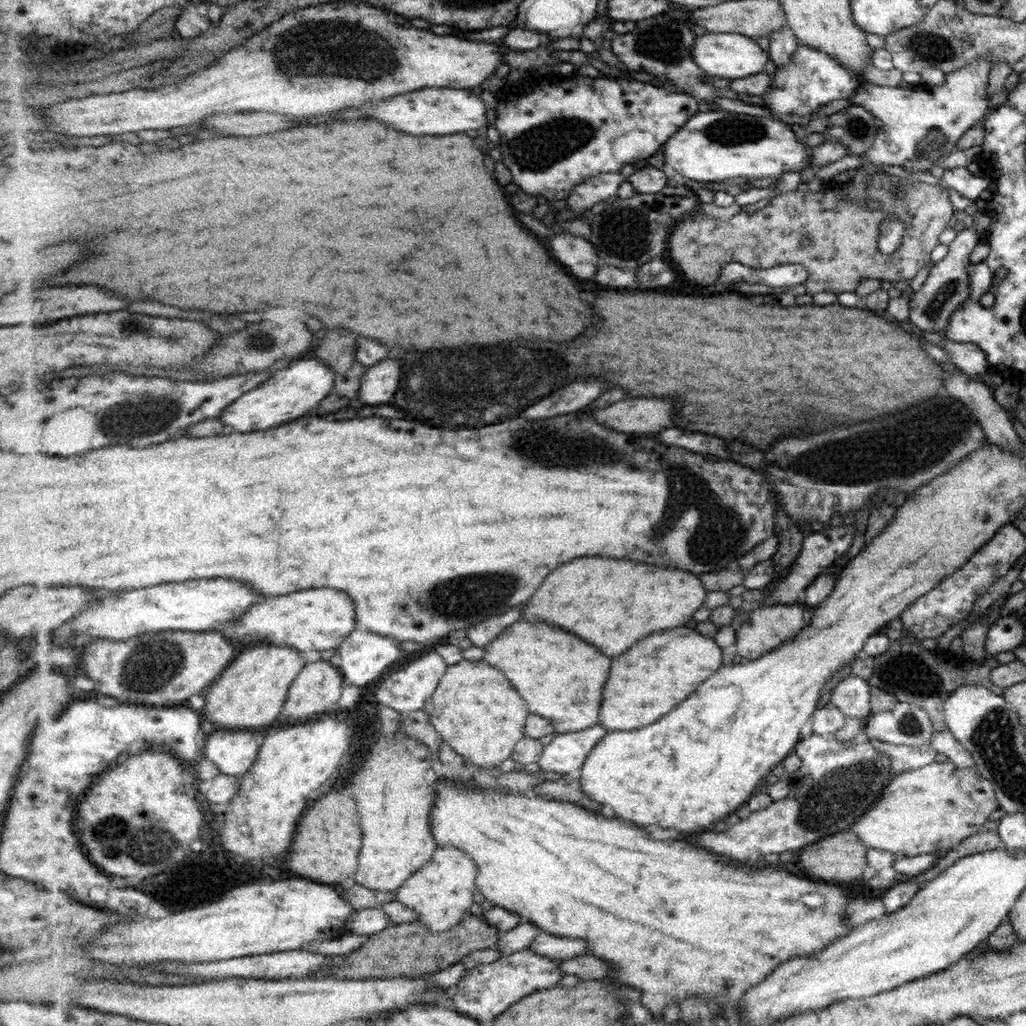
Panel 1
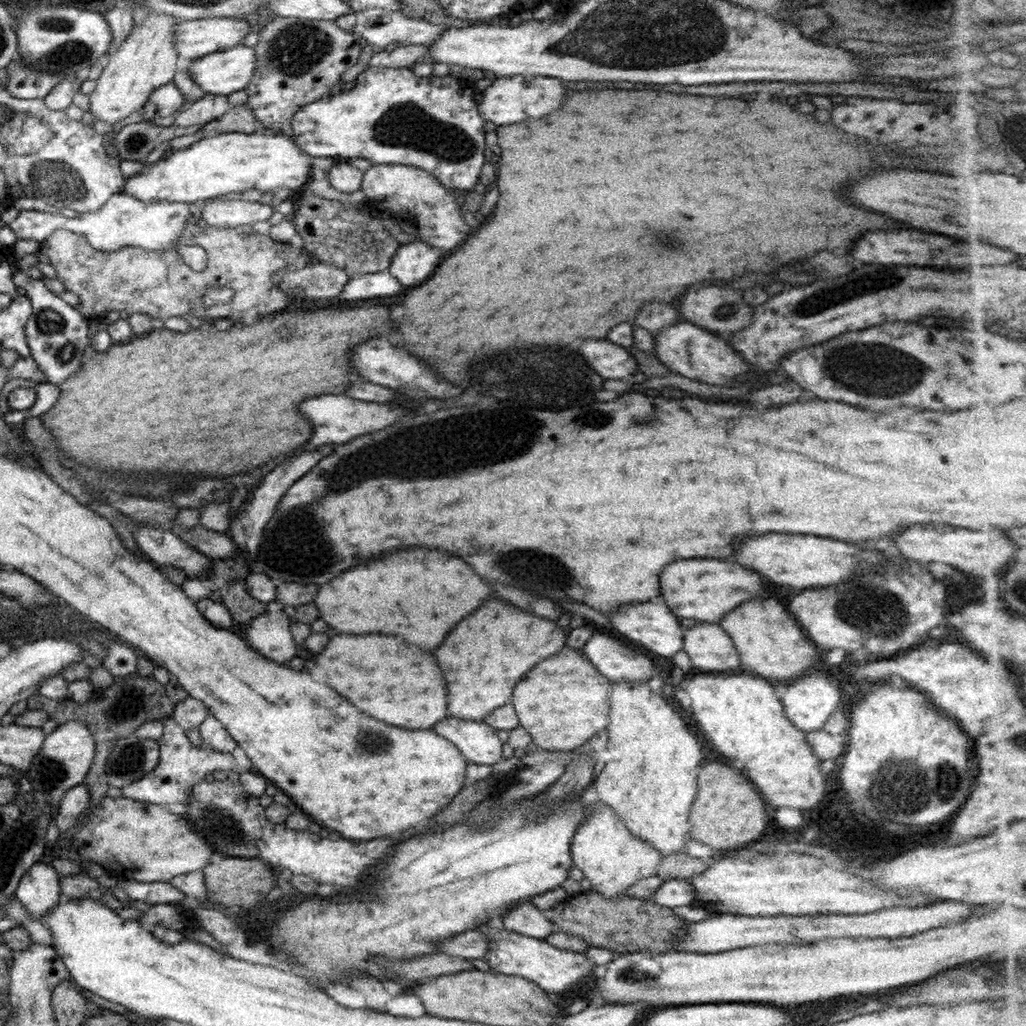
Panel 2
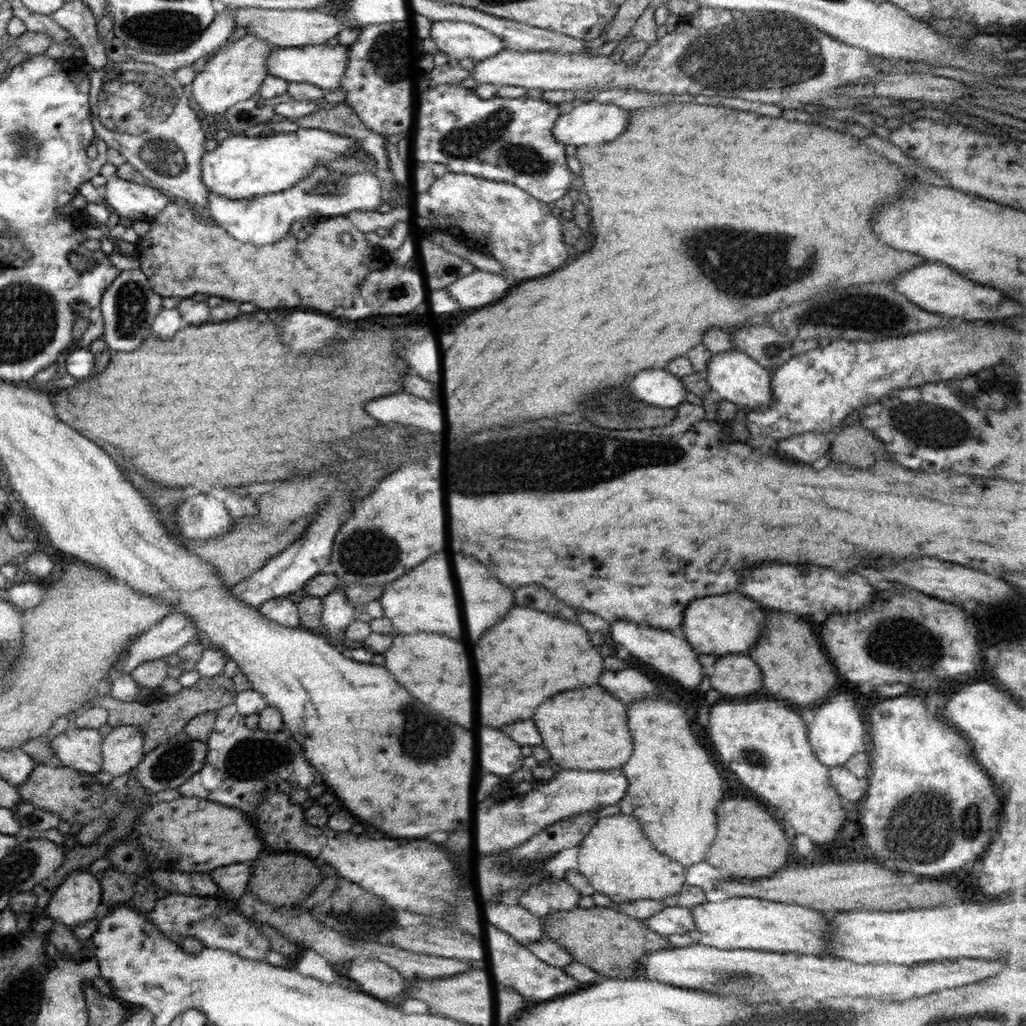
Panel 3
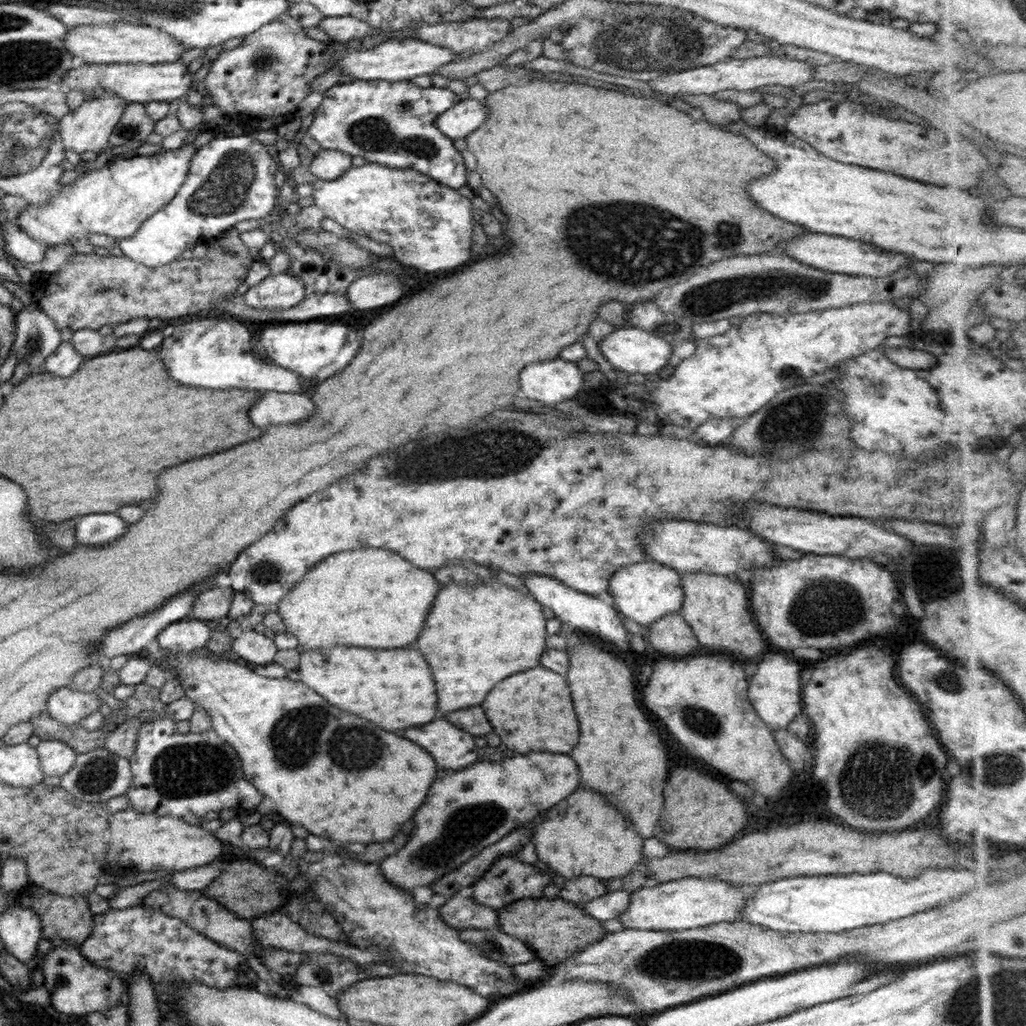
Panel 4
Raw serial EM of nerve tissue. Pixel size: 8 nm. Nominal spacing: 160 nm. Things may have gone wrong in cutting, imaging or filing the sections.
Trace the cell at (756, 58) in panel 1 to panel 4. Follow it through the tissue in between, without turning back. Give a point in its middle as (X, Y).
(138, 83)

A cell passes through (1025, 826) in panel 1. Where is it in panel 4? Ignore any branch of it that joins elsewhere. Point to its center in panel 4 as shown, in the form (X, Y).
(20, 928)

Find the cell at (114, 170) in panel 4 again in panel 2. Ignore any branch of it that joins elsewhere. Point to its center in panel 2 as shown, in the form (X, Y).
(218, 166)

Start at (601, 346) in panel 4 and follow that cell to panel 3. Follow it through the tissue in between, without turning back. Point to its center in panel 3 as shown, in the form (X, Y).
(736, 377)

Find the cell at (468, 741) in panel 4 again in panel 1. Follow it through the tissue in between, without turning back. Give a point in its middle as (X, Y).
(565, 752)

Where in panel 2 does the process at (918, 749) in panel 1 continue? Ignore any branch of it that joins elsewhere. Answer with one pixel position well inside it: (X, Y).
(181, 766)

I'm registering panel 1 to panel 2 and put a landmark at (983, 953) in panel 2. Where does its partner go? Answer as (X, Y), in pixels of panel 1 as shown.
(85, 1005)

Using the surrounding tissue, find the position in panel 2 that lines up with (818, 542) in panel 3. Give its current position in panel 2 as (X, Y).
(771, 499)

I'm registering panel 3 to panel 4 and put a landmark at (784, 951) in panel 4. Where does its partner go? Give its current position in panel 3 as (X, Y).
(816, 980)

